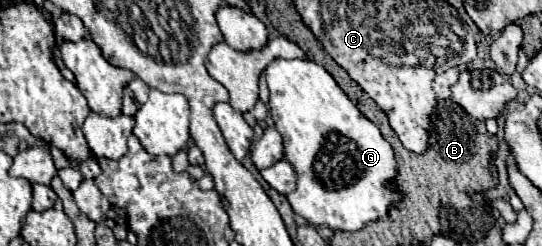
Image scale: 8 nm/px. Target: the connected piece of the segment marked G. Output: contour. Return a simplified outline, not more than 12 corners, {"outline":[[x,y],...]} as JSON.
{"outline":[[312,60],[266,66],[292,210],[362,230],[402,202],[378,126]]}

